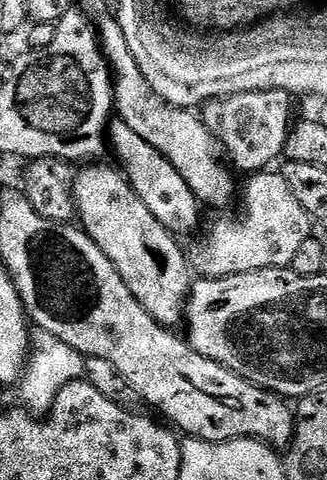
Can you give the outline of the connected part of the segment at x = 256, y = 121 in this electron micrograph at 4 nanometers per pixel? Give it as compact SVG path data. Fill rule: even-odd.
M280 89L242 91L223 100L208 102L202 107L201 116L211 134L223 146L226 160L240 174L254 175L274 166L271 164L284 156L283 148L293 124L291 101L292 94Z

